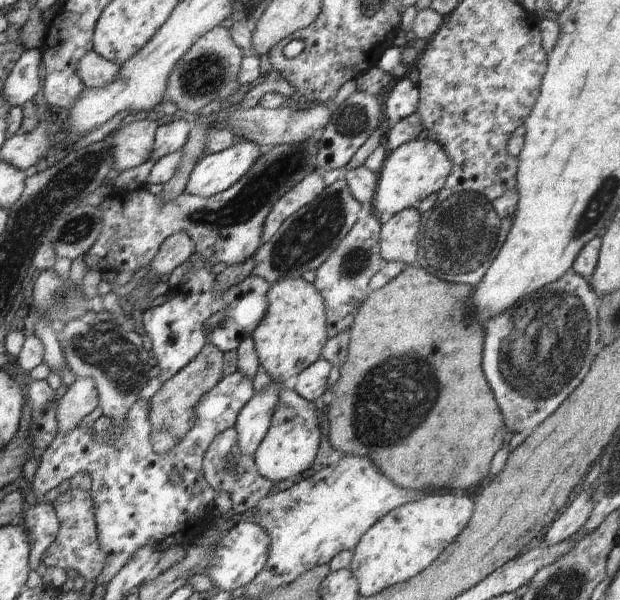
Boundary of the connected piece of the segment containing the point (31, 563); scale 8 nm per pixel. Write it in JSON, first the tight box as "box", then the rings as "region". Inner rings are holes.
{"box":[20,370,254,584],"region":[[[238,370],[223,377],[196,404],[196,422],[192,430],[166,454],[158,454],[152,448],[148,399],[140,398],[134,402],[126,414],[124,430],[115,427],[112,420],[101,416],[94,424],[96,438],[86,434],[79,426],[74,426],[66,433],[57,432],[41,456],[35,476],[29,480],[36,504],[27,505],[20,519],[29,533],[28,568],[31,571],[41,571],[42,555],[56,540],[60,528],[52,503],[44,502],[42,496],[74,474],[88,474],[92,478],[91,494],[98,544],[106,554],[106,566],[95,580],[98,584],[106,584],[116,577],[128,564],[128,560],[134,558],[132,554],[142,546],[153,546],[161,552],[176,544],[194,544],[200,534],[212,527],[211,518],[215,515],[214,499],[217,496],[204,480],[204,454],[216,435],[235,426],[238,413],[254,394],[252,382],[253,378],[244,376],[244,372]],[[172,472],[178,472],[182,482],[172,484]]]}

